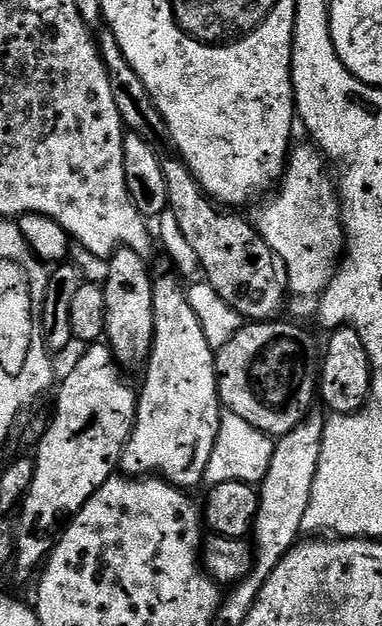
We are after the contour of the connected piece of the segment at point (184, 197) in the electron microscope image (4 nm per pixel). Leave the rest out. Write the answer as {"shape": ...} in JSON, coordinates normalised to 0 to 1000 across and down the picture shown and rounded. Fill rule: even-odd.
{"shape":[[[280,43],[267,45],[264,59],[259,53],[259,77],[291,126],[291,152],[301,152],[301,171],[312,171],[317,196],[335,211],[364,216],[374,228],[393,232],[395,241],[416,248],[427,288],[437,292],[440,339],[458,343],[490,390],[510,399],[534,447],[563,458],[563,465],[573,465],[573,473],[594,478],[605,490],[615,490],[634,510],[670,516],[733,508],[751,476],[751,457],[730,419],[709,395],[699,395],[694,383],[673,374],[670,358],[660,351],[639,353],[620,342],[628,339],[571,327],[508,286],[503,273],[484,265],[471,244],[453,233],[437,196],[427,184],[416,184],[385,139],[374,139],[374,126],[353,120],[301,56]]]}

